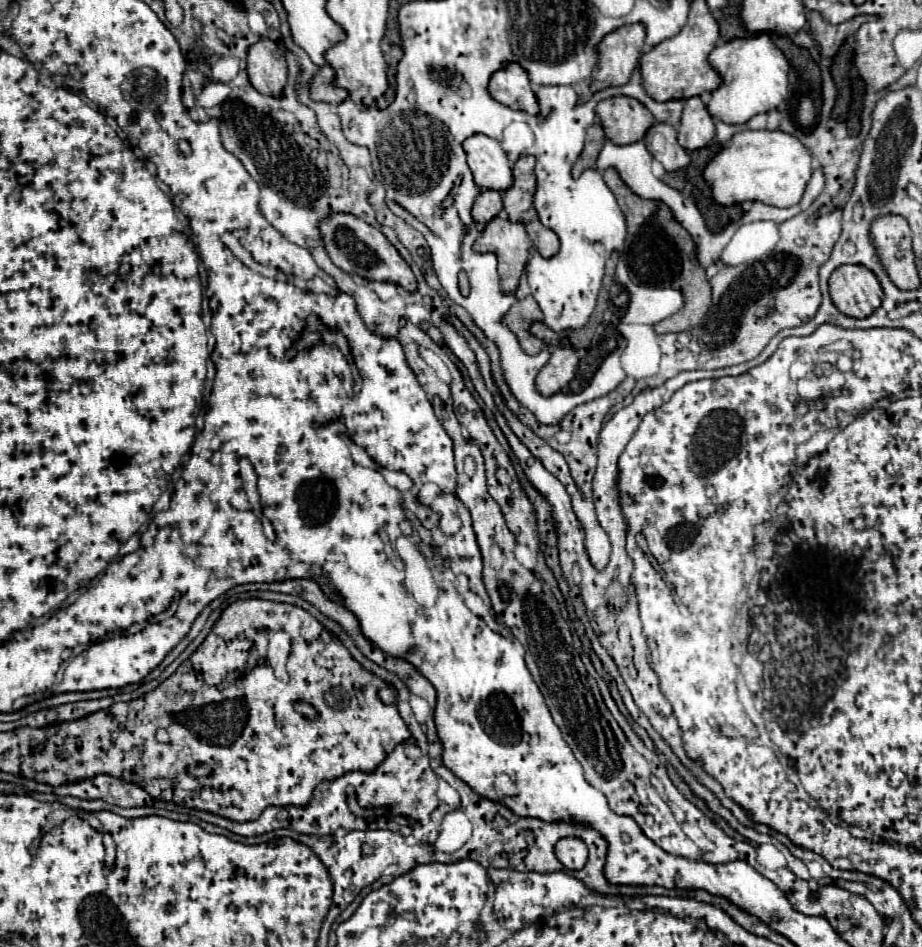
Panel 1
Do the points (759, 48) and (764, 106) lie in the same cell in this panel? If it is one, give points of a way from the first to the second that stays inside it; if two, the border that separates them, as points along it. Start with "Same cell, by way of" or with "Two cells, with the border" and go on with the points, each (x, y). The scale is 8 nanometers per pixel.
Same cell, by way of (762, 77)

